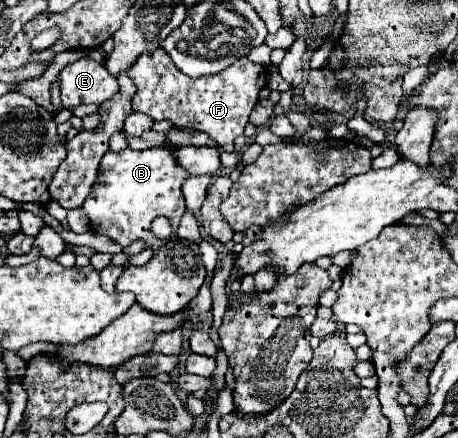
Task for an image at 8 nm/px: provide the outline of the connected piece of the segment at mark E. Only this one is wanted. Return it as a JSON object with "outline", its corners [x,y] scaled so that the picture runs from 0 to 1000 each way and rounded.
{"outline":[[[199,130],[142,148],[129,167],[129,199],[138,244],[146,249],[164,249],[177,235],[221,240],[260,208],[255,176]]]}

